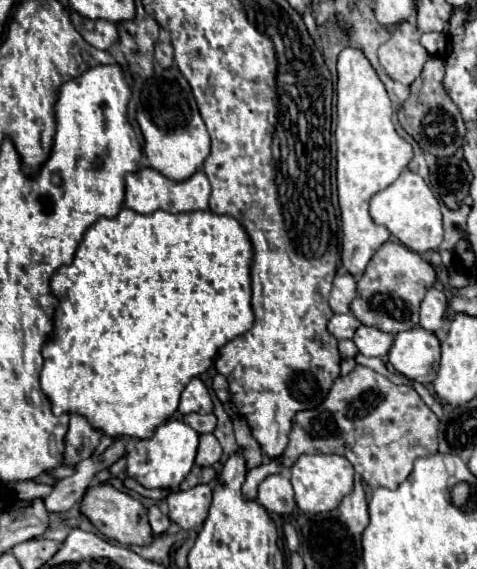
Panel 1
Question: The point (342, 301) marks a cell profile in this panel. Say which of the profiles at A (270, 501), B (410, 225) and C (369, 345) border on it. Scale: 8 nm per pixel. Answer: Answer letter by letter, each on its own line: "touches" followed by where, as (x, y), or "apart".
A: apart
B: apart
C: apart

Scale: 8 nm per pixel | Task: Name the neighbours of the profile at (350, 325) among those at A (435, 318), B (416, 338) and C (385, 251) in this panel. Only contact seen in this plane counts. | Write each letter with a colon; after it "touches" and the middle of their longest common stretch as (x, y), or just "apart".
A: apart
B: apart
C: touches (355, 317)

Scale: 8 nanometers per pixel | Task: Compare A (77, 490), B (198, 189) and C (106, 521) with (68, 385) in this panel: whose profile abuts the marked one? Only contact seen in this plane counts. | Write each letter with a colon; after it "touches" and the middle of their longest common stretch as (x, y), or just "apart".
A: touches (121, 437)
B: touches (163, 210)
C: apart

